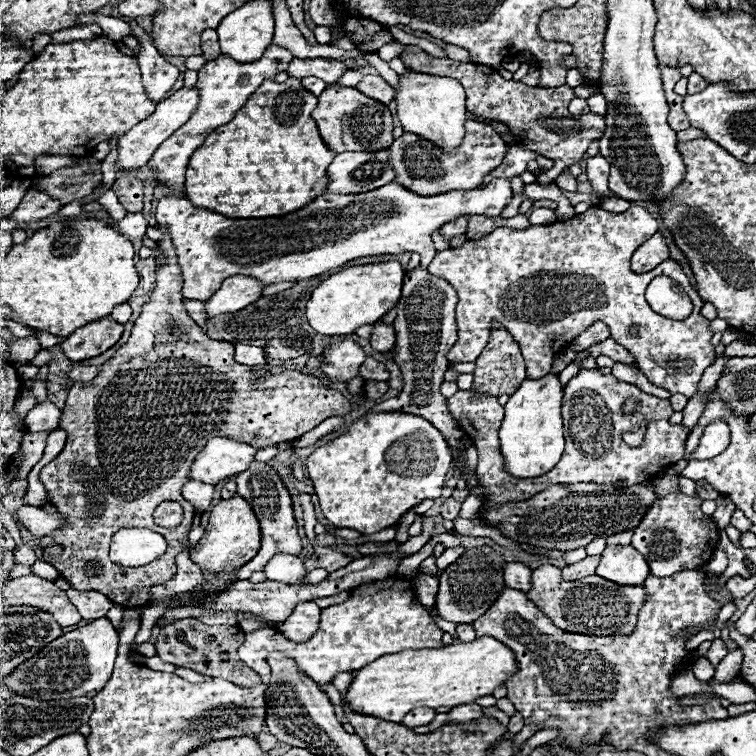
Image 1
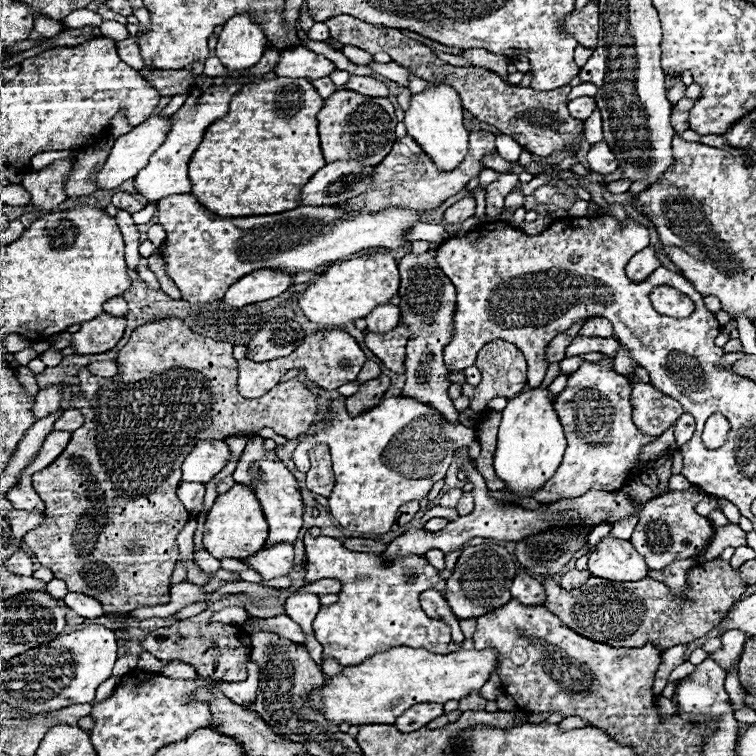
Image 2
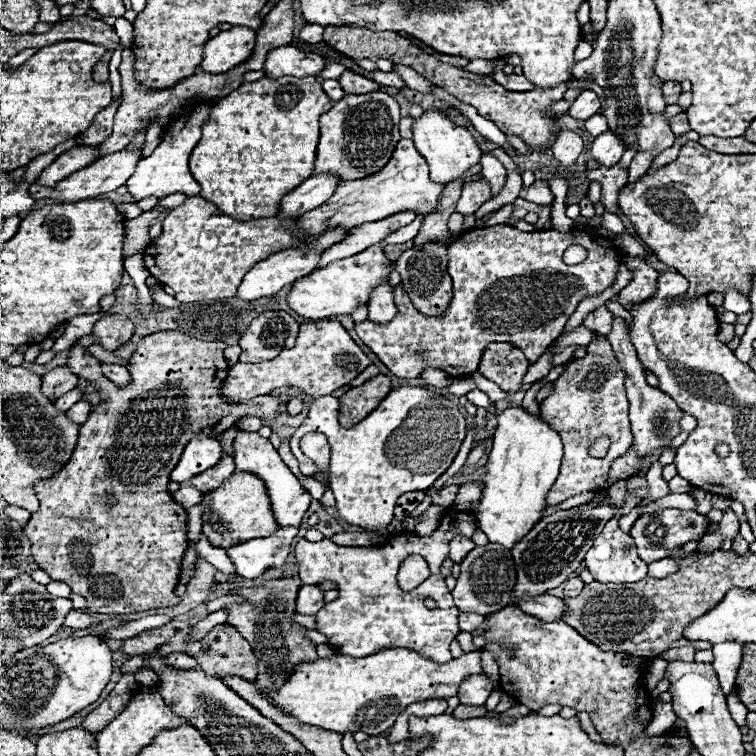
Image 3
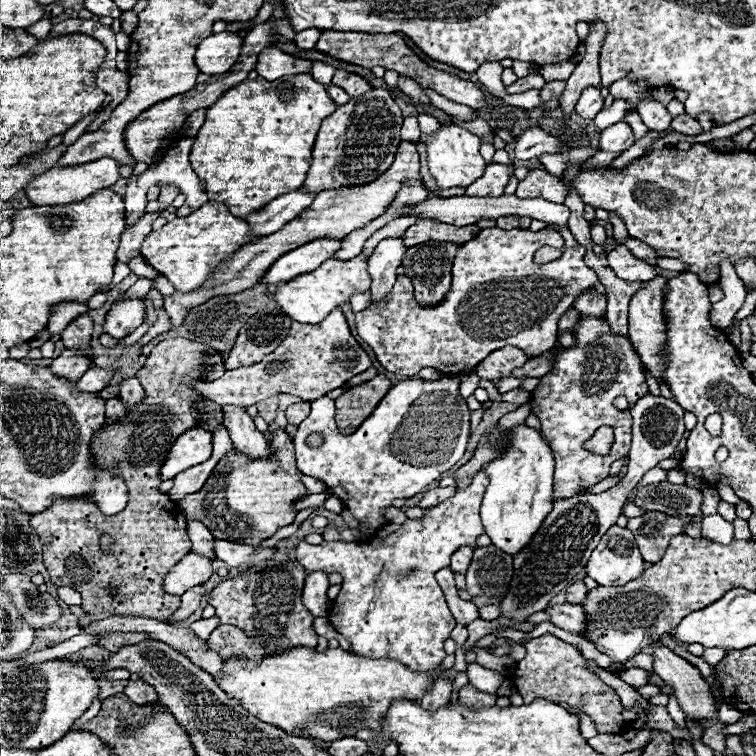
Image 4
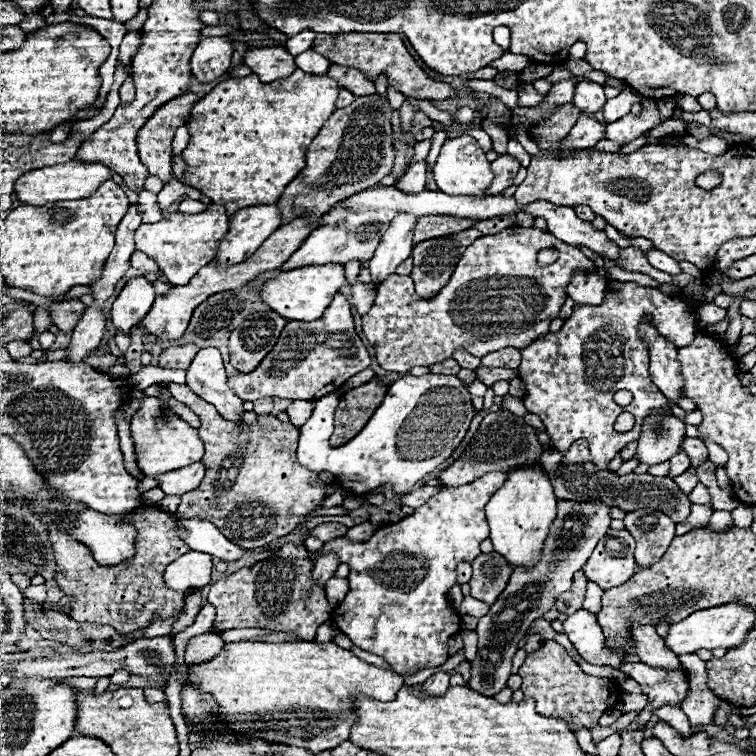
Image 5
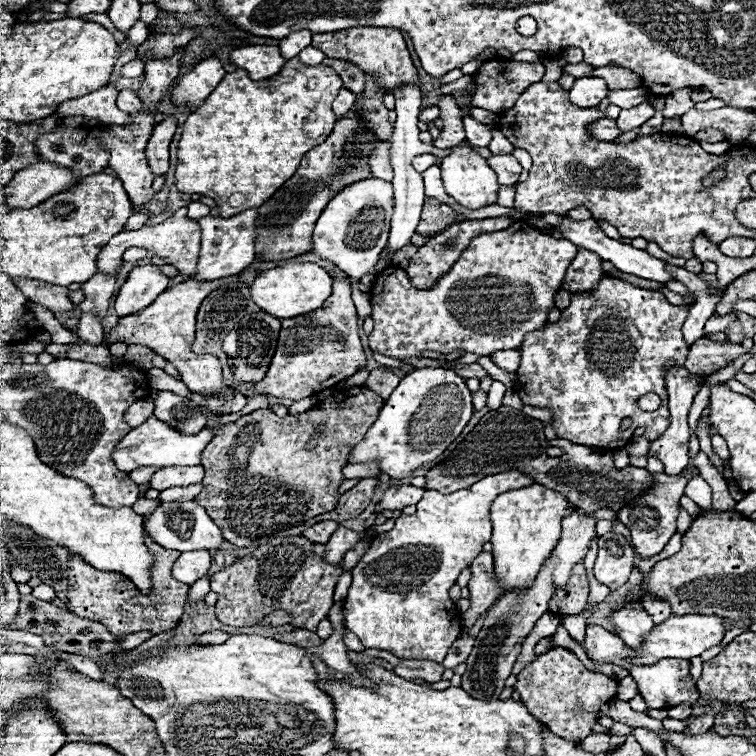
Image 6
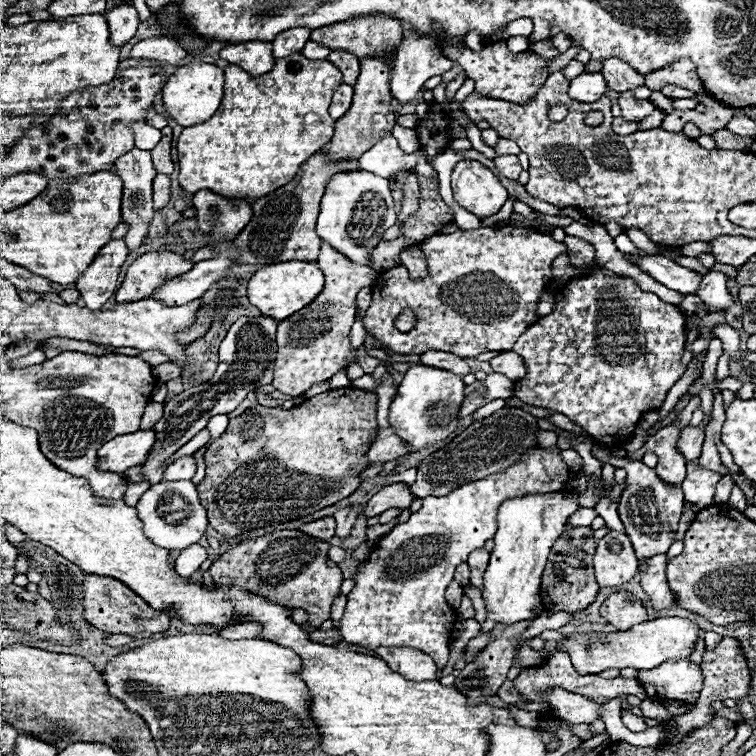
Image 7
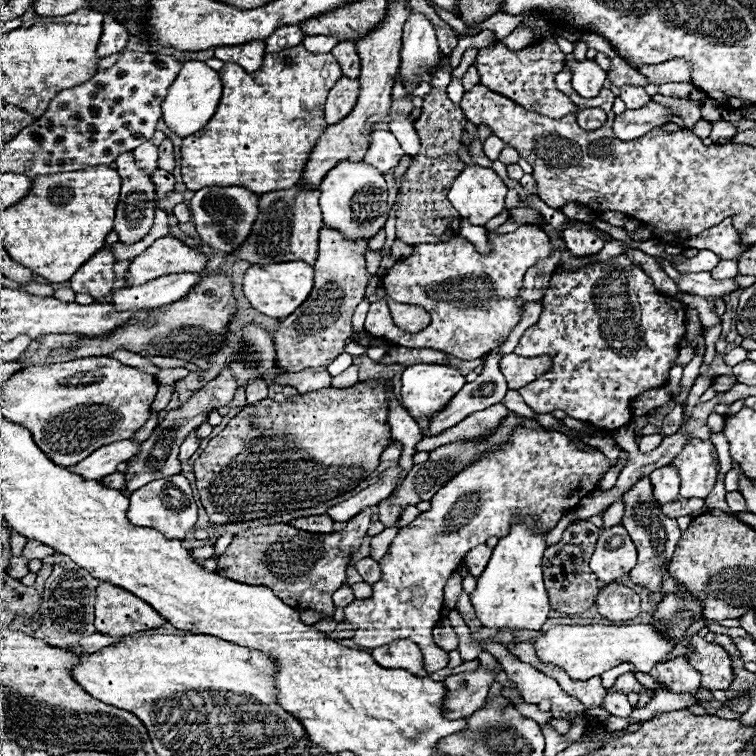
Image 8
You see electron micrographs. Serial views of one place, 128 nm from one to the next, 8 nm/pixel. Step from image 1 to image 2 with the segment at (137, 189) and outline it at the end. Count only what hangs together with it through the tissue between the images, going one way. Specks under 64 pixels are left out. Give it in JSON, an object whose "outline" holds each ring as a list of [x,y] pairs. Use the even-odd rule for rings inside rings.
{"outline":[[[116,192],[116,194],[112,196],[112,204],[114,204],[116,208],[122,208],[122,210],[130,212],[130,214],[140,212],[140,210],[144,208],[144,206],[142,206],[140,202],[136,202],[136,198],[134,198],[132,194],[128,194],[128,192]]]}

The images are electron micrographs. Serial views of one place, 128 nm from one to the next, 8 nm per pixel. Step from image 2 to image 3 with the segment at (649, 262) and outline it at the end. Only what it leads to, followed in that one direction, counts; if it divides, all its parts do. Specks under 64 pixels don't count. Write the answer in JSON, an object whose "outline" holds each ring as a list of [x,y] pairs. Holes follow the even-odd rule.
{"outline":[[[626,258],[626,266],[632,272],[632,280],[626,288],[620,290],[618,302],[620,304],[632,304],[632,302],[644,302],[654,294],[654,282],[658,280],[658,270],[654,270],[646,260],[642,258]]]}

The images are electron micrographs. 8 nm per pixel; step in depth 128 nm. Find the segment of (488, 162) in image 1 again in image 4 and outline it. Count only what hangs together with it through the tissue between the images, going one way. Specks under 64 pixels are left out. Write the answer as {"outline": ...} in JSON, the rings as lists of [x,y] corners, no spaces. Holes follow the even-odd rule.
{"outline":[[[404,140],[398,146],[392,166],[382,176],[378,176],[374,182],[368,182],[364,186],[342,186],[342,188],[320,192],[314,198],[314,202],[298,218],[290,220],[282,230],[268,234],[250,246],[242,246],[242,250],[238,250],[238,254],[234,254],[234,258],[222,262],[222,266],[214,272],[214,276],[210,280],[206,280],[206,286],[202,286],[202,290],[194,290],[194,294],[178,294],[176,292],[172,296],[164,296],[164,308],[172,320],[172,326],[178,326],[178,322],[182,322],[182,318],[184,318],[186,310],[190,310],[190,306],[198,306],[218,294],[236,294],[246,288],[252,288],[258,282],[258,278],[262,278],[262,274],[276,262],[278,256],[290,252],[306,242],[318,240],[318,238],[340,240],[346,234],[350,234],[352,230],[378,218],[380,214],[386,212],[390,202],[396,198],[398,190],[404,184],[408,184],[410,180],[422,180],[420,178],[420,154],[416,152],[414,142]]]}

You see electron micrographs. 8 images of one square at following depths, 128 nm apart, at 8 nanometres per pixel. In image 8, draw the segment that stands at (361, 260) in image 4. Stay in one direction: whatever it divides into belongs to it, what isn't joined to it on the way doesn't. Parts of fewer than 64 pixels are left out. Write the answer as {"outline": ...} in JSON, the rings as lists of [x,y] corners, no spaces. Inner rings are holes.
{"outline":[[[280,262],[280,264],[254,264],[244,274],[244,296],[250,300],[252,308],[270,316],[286,318],[292,314],[314,288],[314,268],[306,262]]]}

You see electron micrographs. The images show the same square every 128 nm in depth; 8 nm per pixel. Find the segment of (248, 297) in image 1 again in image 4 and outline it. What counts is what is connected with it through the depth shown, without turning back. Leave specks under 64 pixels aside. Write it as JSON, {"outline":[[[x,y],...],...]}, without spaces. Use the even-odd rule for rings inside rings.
{"outline":[[[320,238],[316,242],[308,242],[296,250],[282,254],[270,266],[270,270],[266,270],[266,274],[258,280],[258,284],[274,286],[274,284],[288,282],[288,280],[296,278],[298,274],[306,274],[310,270],[316,270],[324,260],[334,256],[334,250],[338,250],[338,242],[340,240]]]}

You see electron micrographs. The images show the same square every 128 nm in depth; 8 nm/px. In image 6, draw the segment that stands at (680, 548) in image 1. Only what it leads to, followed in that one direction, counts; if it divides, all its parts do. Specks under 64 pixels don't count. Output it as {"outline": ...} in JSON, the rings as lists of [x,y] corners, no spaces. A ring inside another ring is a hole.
{"outline":[[[652,474],[654,486],[650,492],[634,498],[628,506],[618,512],[620,522],[630,530],[632,542],[636,548],[636,554],[640,558],[650,558],[662,552],[662,548],[668,544],[668,540],[676,532],[676,516],[678,516],[678,500],[684,492],[684,486],[688,478],[684,476],[668,476],[668,474]]]}

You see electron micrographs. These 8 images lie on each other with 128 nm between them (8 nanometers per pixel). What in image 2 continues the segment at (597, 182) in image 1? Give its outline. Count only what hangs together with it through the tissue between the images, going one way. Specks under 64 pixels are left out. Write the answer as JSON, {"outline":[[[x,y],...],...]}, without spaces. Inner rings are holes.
{"outline":[[[598,142],[588,150],[588,164],[592,172],[598,172],[602,176],[612,174],[618,168],[618,162],[610,148],[606,148],[606,142]]]}

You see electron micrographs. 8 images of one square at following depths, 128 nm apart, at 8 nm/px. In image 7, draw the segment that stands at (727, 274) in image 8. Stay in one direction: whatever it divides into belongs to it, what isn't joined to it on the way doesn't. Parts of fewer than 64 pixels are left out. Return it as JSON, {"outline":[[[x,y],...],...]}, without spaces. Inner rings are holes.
{"outline":[[[710,270],[706,276],[702,276],[702,282],[698,286],[696,296],[702,298],[704,306],[718,308],[718,310],[728,310],[730,306],[736,304],[736,300],[728,292],[726,280],[728,278],[722,272],[716,272],[716,270]]]}

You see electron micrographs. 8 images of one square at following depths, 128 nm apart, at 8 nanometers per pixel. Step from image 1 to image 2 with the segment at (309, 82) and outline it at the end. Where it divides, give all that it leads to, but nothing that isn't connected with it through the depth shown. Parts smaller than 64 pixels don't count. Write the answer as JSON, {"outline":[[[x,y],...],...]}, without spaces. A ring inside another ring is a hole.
{"outline":[[[318,78],[318,82],[312,82],[312,84],[314,84],[316,92],[318,92],[322,98],[328,98],[328,96],[336,90],[336,86],[332,84],[330,78]]]}

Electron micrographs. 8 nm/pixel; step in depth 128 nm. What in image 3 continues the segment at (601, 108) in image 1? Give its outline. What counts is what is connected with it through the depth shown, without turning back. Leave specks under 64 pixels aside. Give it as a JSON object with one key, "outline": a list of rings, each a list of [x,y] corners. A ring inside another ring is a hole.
{"outline":[[[594,114],[592,118],[588,118],[586,120],[586,132],[590,134],[590,136],[598,136],[598,134],[604,134],[608,130],[608,122],[606,122],[606,118],[602,118],[600,114]]]}

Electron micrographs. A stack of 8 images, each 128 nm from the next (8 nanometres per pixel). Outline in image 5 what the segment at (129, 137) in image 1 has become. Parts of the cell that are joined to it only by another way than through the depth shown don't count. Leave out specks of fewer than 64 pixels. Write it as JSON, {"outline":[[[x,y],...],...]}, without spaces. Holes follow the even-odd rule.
{"outline":[[[70,160],[66,164],[56,164],[56,166],[44,166],[32,172],[22,174],[16,184],[14,192],[20,202],[30,204],[30,206],[44,206],[48,202],[60,202],[60,200],[82,200],[88,198],[98,190],[98,186],[104,180],[110,180],[110,168],[102,166],[100,162],[76,162]]]}

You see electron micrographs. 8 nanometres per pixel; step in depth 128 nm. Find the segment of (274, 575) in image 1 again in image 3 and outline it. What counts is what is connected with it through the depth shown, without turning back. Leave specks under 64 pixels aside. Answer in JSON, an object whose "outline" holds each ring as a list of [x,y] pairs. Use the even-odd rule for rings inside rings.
{"outline":[[[298,528],[276,530],[268,538],[258,538],[258,540],[244,542],[240,546],[232,546],[228,550],[228,556],[236,566],[236,574],[242,578],[254,580],[262,576],[268,568],[284,566],[296,532]]]}

